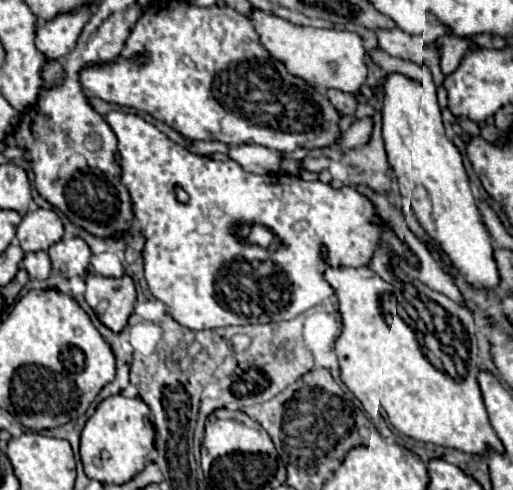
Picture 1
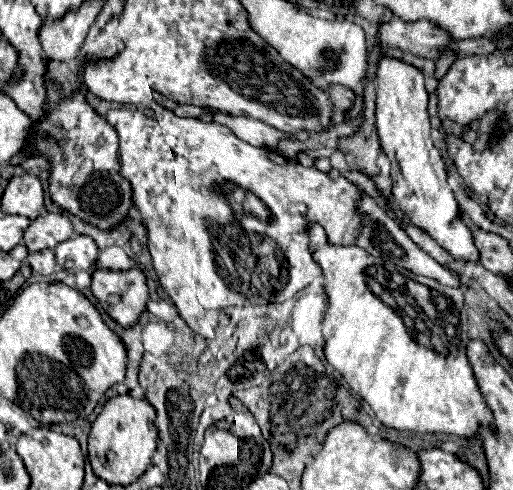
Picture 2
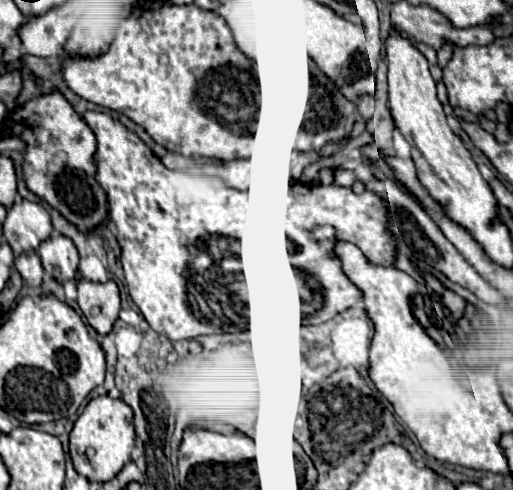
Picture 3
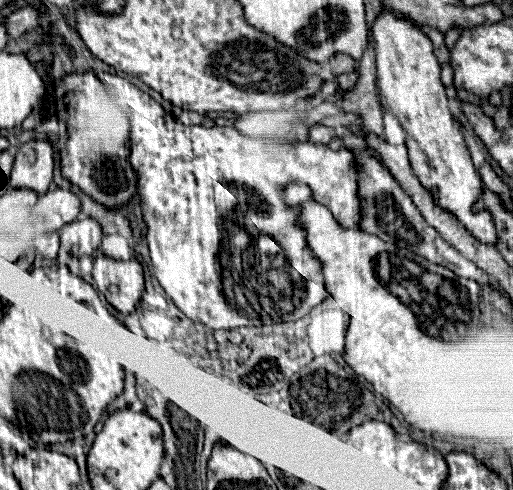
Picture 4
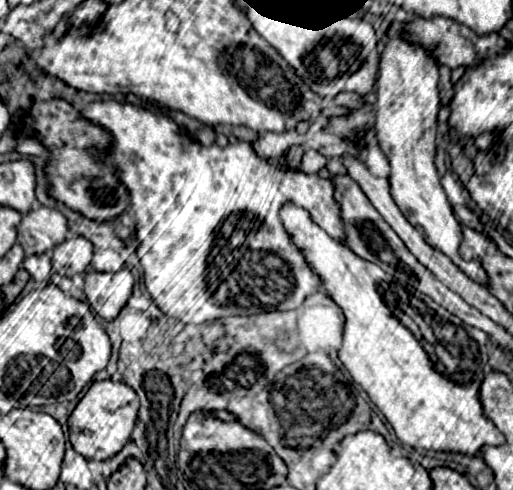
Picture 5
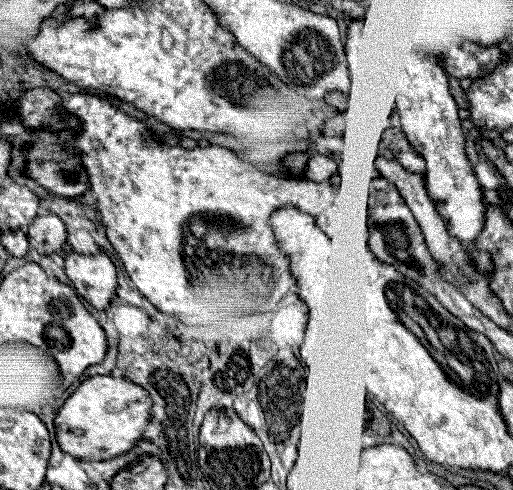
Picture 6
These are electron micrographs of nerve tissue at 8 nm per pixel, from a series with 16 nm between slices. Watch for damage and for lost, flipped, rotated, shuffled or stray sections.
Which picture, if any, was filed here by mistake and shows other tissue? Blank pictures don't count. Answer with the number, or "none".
none

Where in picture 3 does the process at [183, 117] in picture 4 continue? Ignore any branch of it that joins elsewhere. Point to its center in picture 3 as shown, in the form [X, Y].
[173, 161]

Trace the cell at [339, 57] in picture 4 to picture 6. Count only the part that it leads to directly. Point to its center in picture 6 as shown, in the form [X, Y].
[337, 100]

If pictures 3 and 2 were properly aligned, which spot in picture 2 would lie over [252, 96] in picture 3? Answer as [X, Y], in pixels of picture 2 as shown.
[264, 73]

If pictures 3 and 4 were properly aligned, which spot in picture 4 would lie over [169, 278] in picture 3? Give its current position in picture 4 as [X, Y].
[203, 261]

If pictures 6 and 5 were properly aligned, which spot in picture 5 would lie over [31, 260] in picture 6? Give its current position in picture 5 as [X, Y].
[51, 282]

